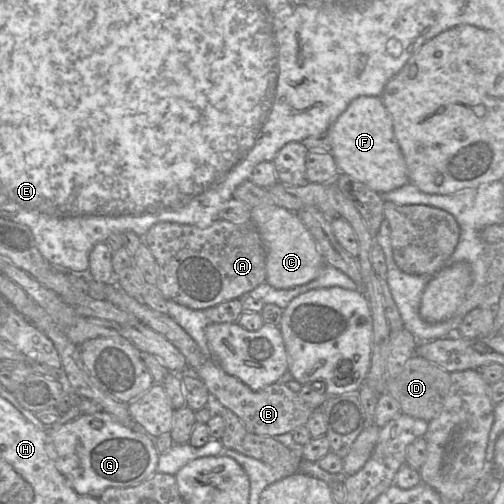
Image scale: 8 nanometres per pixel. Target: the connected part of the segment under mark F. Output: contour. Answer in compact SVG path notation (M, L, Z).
M360 95L328 128L339 172L351 176L378 193L390 192L410 182L403 153L396 140L392 119L380 96Z

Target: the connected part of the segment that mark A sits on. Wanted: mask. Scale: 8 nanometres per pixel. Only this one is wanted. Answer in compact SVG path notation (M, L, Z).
M217 219L207 228L160 222L153 225L142 238L159 267L156 287L166 300L172 300L188 308L205 310L228 300L240 299L266 281L266 250L251 220L235 224Z

